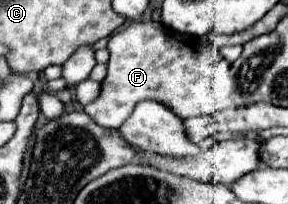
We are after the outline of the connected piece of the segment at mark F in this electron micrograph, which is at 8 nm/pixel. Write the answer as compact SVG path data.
M134 21L126 29L114 33L108 41L110 61L108 75L102 81L98 99L88 103L84 111L102 127L118 129L136 103L154 99L170 107L178 117L212 115L214 111L232 107L230 95L236 89L228 73L228 63L218 55L206 37L192 37L164 29L160 21Z

